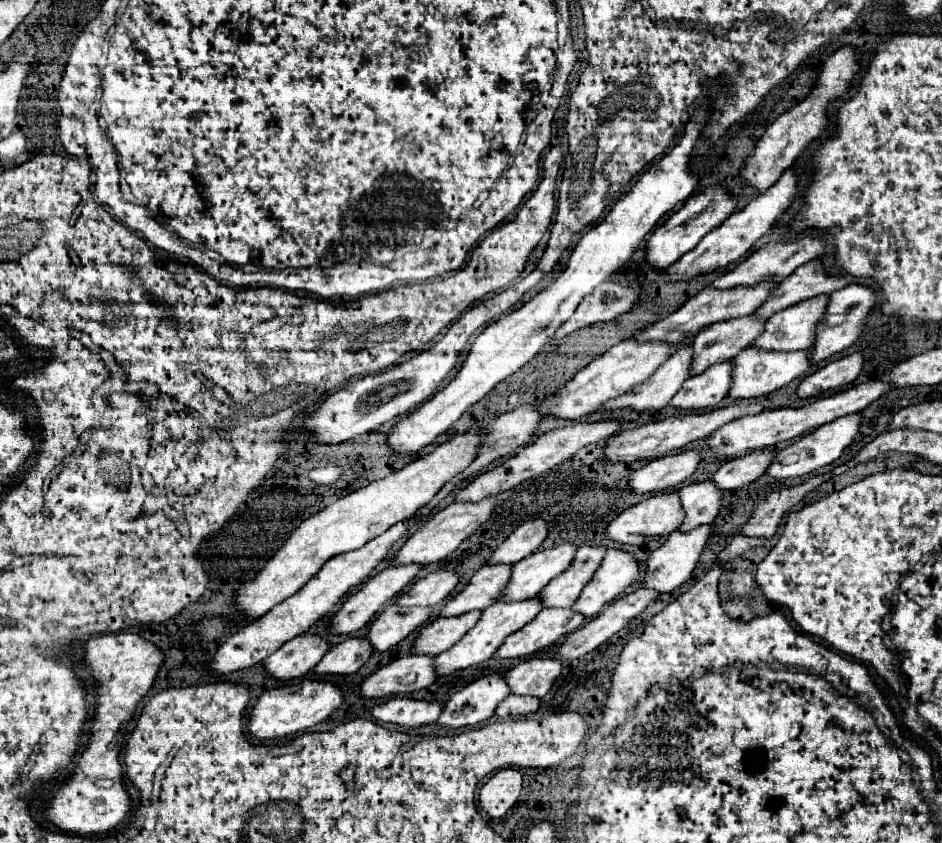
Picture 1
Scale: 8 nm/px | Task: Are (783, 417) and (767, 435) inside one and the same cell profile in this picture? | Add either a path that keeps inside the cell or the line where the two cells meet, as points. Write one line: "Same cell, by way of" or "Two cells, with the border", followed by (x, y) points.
Same cell, by way of (777, 425)

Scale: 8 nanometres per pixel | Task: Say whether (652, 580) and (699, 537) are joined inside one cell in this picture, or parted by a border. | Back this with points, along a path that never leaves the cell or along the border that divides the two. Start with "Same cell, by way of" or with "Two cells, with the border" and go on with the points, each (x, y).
Same cell, by way of (682, 565)

